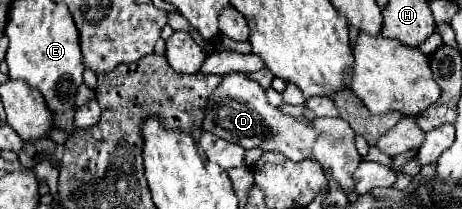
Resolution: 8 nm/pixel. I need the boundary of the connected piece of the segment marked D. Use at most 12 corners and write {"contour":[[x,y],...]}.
{"contour":[[245,73],[207,99],[203,131],[317,159],[345,193],[361,163],[343,119],[291,117]]}

